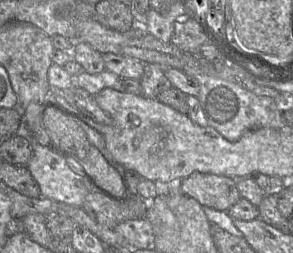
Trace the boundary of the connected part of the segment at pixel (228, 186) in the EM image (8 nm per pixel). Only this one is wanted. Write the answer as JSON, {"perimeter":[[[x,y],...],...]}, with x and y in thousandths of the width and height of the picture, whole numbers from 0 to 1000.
{"perimeter":[[[659,680],[601,731],[628,771],[737,830],[778,834],[823,783],[809,708],[765,692]]]}

